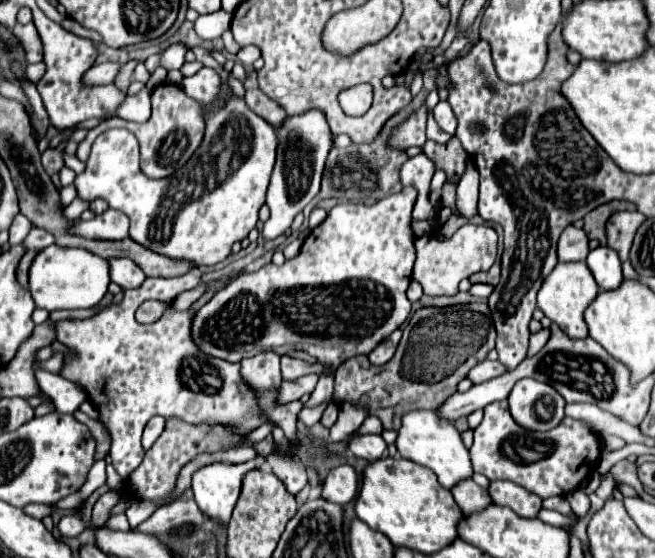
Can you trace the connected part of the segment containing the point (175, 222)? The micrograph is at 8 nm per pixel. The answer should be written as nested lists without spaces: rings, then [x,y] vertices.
[[[230,96],[224,106],[218,110],[206,112],[206,132],[198,150],[192,154],[190,162],[186,162],[172,176],[162,180],[152,180],[142,174],[142,170],[98,170],[98,168],[140,168],[138,140],[126,128],[112,128],[102,132],[92,144],[90,158],[86,162],[86,170],[76,176],[74,186],[78,198],[86,202],[94,202],[94,198],[102,198],[110,208],[124,212],[130,218],[130,238],[140,246],[174,258],[186,260],[200,266],[214,266],[230,256],[234,242],[240,242],[248,236],[248,232],[258,222],[258,210],[266,202],[266,188],[270,182],[270,174],[276,160],[276,130],[268,126],[264,118],[254,114],[240,96]]]

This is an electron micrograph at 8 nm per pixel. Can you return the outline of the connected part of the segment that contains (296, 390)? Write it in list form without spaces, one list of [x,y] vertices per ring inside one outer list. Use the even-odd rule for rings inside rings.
[[[308,374],[308,376],[296,378],[292,382],[282,380],[282,384],[280,384],[278,392],[276,392],[276,402],[278,404],[286,404],[286,402],[292,402],[292,400],[298,400],[304,394],[312,392],[314,386],[316,386],[316,382],[318,382],[318,376],[316,374]]]

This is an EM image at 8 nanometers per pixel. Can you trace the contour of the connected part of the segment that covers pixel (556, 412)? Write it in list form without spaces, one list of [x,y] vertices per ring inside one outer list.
[[[522,378],[512,388],[510,414],[526,430],[550,430],[564,418],[564,398],[544,382]]]

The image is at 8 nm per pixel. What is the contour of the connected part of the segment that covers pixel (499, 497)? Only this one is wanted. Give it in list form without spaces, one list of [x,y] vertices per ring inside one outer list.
[[[474,474],[472,480],[476,484],[480,484],[482,488],[488,488],[488,494],[492,498],[494,504],[498,506],[508,506],[514,512],[518,512],[518,516],[524,518],[534,518],[538,514],[538,510],[542,508],[542,500],[534,494],[530,494],[528,490],[516,486],[510,480],[494,480],[490,482],[488,478],[484,478],[482,474]]]

